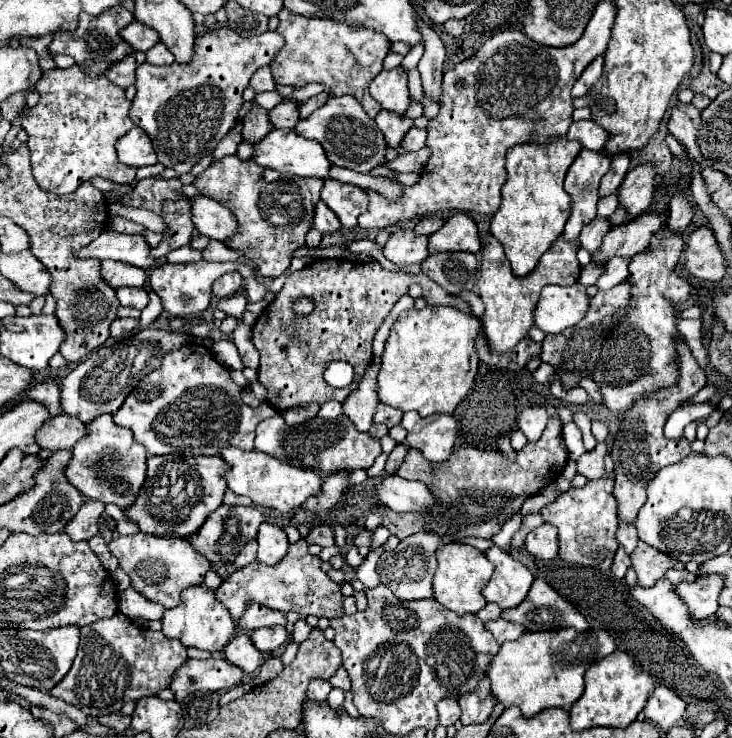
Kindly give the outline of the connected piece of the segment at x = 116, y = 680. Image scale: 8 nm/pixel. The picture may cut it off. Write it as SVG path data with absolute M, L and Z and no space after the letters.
M118 612L112 618L96 620L94 624L80 628L78 656L70 672L50 690L50 694L76 706L86 716L100 718L118 712L128 700L156 696L168 688L174 680L174 672L186 660L186 648L178 640L168 640L162 632L142 628Z

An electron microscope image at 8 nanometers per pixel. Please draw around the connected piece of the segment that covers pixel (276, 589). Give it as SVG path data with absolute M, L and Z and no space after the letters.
M298 540L296 544L290 544L288 554L278 562L276 566L266 566L262 562L252 562L236 572L232 572L222 586L216 590L216 598L228 608L234 622L242 616L246 606L250 602L264 604L272 610L280 612L298 612L302 616L314 614L314 616L326 616L326 618L338 618L342 616L342 592L340 586L334 584L320 568L318 556L312 556L306 552L306 540Z

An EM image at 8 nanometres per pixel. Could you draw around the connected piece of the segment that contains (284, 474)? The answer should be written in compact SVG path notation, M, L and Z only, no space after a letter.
M226 448L220 452L220 456L230 464L230 470L226 474L228 488L234 494L248 496L256 506L288 512L292 508L302 506L310 496L318 496L318 492L322 492L322 478L318 474L314 474L312 470L300 470L296 466L290 466L270 454L256 450L244 452L240 448Z

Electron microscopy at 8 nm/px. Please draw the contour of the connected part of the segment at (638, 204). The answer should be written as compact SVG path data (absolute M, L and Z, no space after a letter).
M640 164L632 168L618 188L618 204L626 210L628 220L646 212L654 198L656 168L654 164Z

